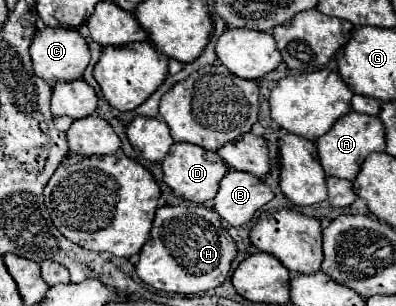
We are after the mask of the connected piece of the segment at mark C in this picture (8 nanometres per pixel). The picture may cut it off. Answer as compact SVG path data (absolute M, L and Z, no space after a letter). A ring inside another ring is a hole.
M43 28L35 34L31 48L31 62L33 62L33 72L47 80L49 84L55 84L57 80L77 80L83 76L87 64L89 64L89 48L85 38L73 30L73 28Z

